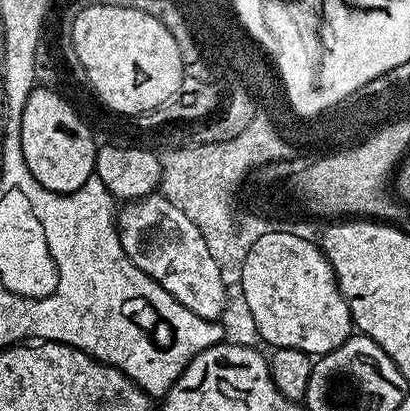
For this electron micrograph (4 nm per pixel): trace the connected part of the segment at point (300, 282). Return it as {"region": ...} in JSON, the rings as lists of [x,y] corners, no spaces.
{"region":[[[287,228],[261,236],[247,249],[239,286],[245,296],[245,304],[249,304],[249,312],[253,312],[253,320],[257,320],[259,337],[264,343],[268,342],[268,347],[297,348],[306,354],[318,356],[333,352],[333,348],[345,344],[345,340],[352,337],[351,313],[341,296],[327,255],[316,243],[314,246],[309,239],[290,234]]]}

